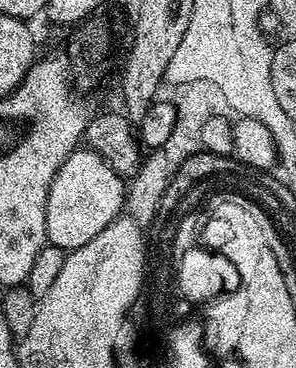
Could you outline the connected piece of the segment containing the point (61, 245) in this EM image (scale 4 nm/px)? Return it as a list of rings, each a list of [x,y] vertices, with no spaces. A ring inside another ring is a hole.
[[[78,147],[65,159],[46,199],[48,241],[59,249],[71,251],[90,243],[98,231],[121,216],[125,208],[126,181],[108,162],[87,147]]]

